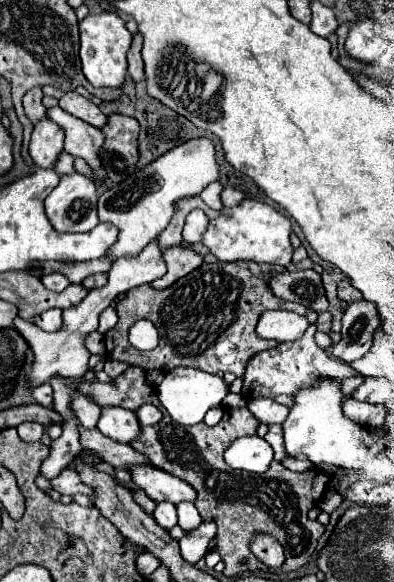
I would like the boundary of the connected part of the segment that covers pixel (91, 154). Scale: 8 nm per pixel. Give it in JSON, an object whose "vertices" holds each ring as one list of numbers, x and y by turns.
{"vertices":[[59,106,47,108,47,118,63,128,65,152,71,156,81,156,93,168,93,172,101,180,105,180,105,170,101,168,101,162,97,160,97,148,101,148,101,130,71,116]]}

